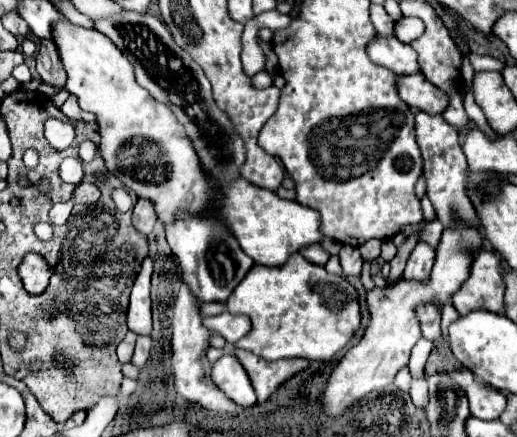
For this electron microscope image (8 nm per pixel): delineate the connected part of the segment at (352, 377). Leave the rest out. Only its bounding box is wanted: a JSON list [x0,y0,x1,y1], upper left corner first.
[322,221,484,417]

